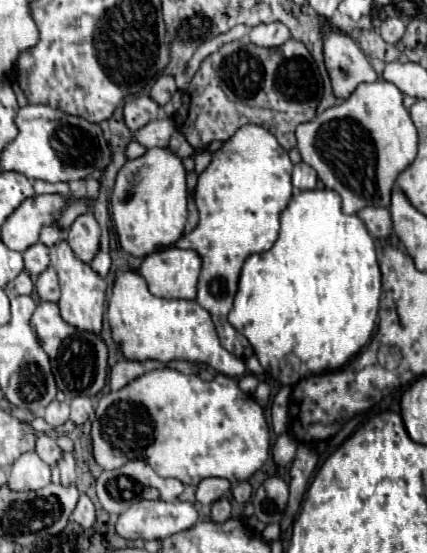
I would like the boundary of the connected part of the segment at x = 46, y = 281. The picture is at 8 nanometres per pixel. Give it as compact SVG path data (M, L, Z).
M54 267L46 269L38 281L36 281L36 291L40 295L42 301L52 301L56 303L60 299L60 285L58 285L58 275L54 271Z

